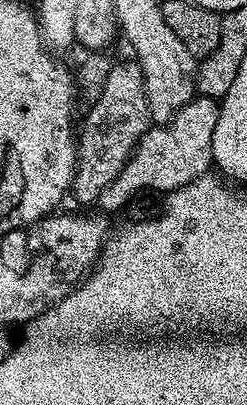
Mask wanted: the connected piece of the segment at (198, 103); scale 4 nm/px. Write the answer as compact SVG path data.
M194 97L183 109L173 114L167 123L150 126L133 151L123 173L103 189L96 206L102 212L124 212L133 195L140 191L168 193L178 191L183 185L195 181L214 166L213 138L216 122L219 121L220 106L216 98Z

